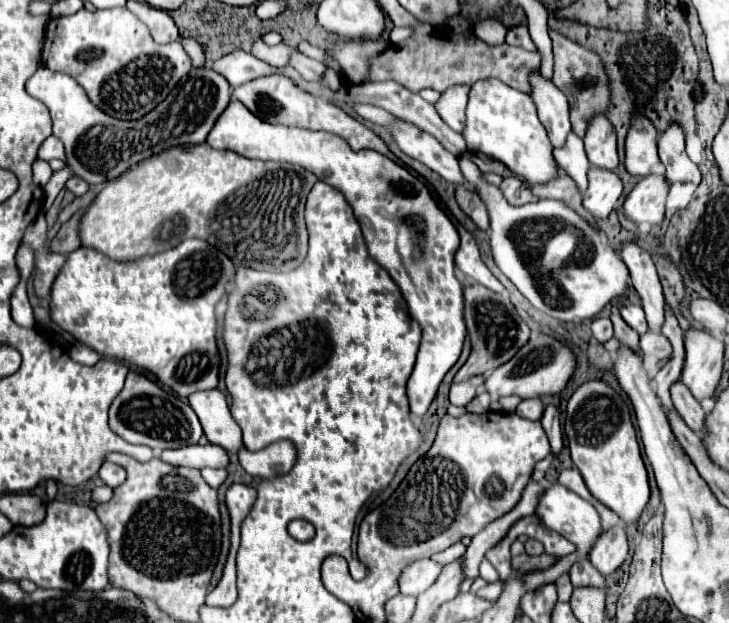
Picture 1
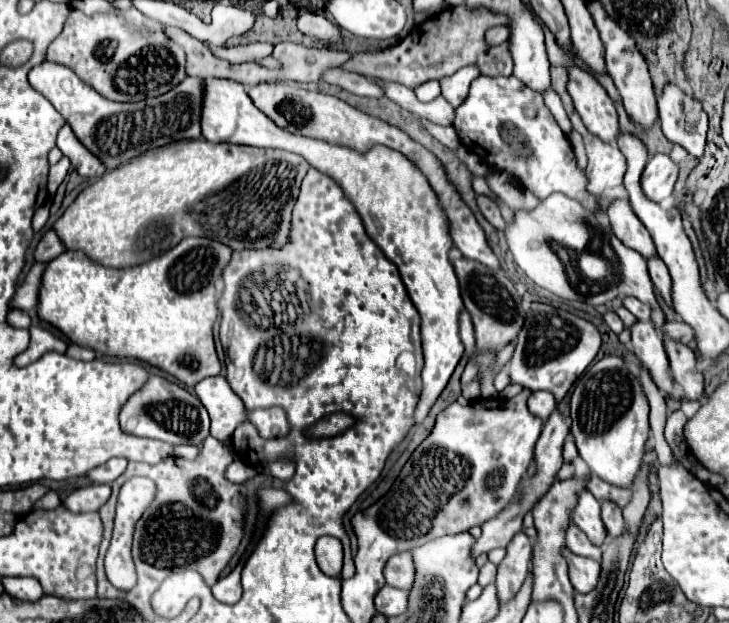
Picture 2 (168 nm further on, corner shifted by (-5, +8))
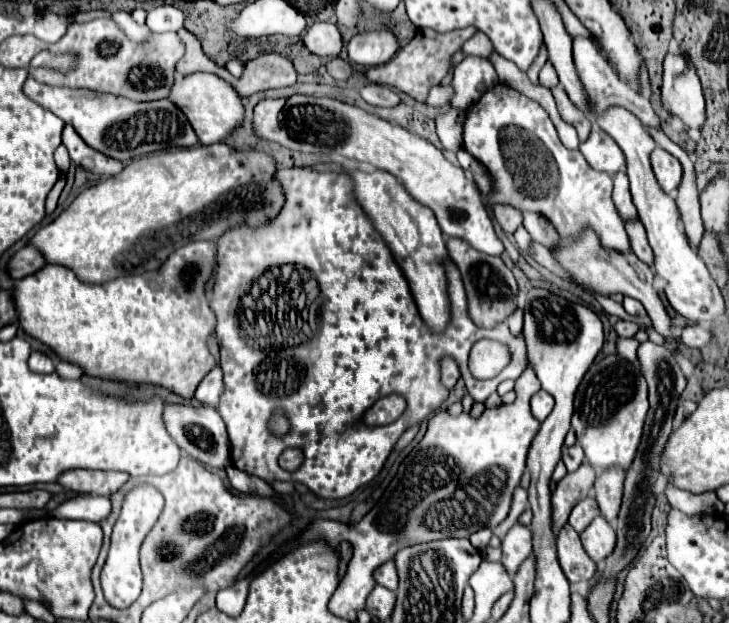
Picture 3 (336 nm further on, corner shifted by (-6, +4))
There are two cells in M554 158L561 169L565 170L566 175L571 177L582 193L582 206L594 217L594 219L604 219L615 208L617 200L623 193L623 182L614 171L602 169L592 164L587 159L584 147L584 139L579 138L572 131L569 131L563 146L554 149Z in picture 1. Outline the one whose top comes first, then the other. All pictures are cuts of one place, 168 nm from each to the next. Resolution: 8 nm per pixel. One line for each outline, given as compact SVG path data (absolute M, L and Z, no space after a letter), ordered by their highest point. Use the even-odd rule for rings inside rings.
M569 131L563 146L554 149L553 154L560 168L575 181L580 193L585 193L588 186L587 173L592 164L587 159L584 139Z
M592 165L587 177L588 186L582 193L582 206L594 219L607 218L623 193L623 182L614 171Z

